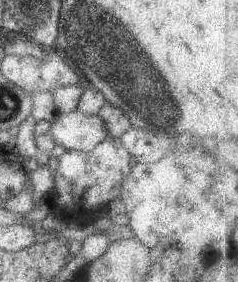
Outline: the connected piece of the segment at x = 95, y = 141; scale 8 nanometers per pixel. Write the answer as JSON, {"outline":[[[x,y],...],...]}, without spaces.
{"outline":[[[77,110],[58,113],[46,133],[51,134],[57,145],[64,146],[68,151],[92,150],[109,136],[109,130],[100,115],[84,114]]]}

